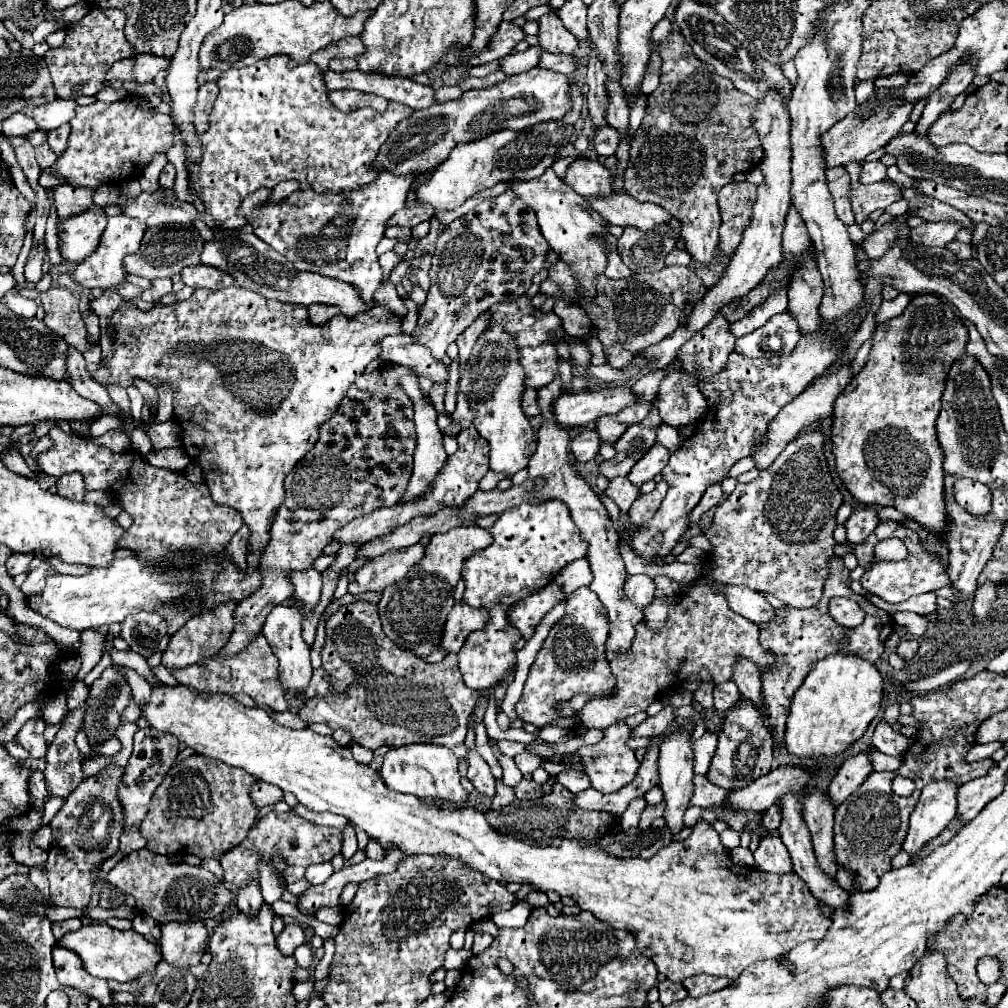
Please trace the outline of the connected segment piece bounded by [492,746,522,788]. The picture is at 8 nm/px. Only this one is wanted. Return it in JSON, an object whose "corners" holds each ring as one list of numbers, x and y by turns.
{"corners":[[492,746,492,749,494,749,494,754,497,757,502,770,504,770,504,778,502,778,502,782,504,782,506,786,514,788,514,786,522,780,522,772,518,770,513,758,501,754,495,746]]}

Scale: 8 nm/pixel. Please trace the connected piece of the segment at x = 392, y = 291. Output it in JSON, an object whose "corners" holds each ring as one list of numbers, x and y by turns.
{"corners":[[390,280,380,282,380,286,374,290,374,296,376,296,376,304,378,306,386,304,386,308,392,308,392,312,402,314,402,316,406,314,406,304,398,296,398,290,396,290,396,286]]}

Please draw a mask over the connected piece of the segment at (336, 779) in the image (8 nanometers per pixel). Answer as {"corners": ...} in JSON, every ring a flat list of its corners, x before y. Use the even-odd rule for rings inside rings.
{"corners":[[160,684,160,686,152,686,152,694,150,694,150,700,148,704,142,704,140,706,142,710,142,716,148,720,148,726,158,730,158,732,166,732,166,734,172,734,176,736,180,742,188,744,196,754,202,754,202,756,208,756,208,758,214,758,214,760,220,760,228,766,236,766,236,768,242,768,246,770,250,776,254,778,260,778,264,782,270,782,270,784,276,784,282,788,282,792,290,792,298,798,298,802,302,806,306,806,308,810,316,810,316,812,334,812,334,814,342,814,344,818,348,818,348,822,352,822,354,826,358,826,360,830,364,830,372,840,376,840,382,848,398,848,402,854,406,856,414,856,414,854,430,854,430,856,450,856,450,858,460,858,468,868,472,870,478,870,482,872,484,876,492,878,492,880,498,880,498,882,518,882,518,884,530,884,534,890,538,892,548,892,548,890,554,890,558,892,560,896,568,896,568,898,574,898,576,904,582,908,582,910,590,910,594,912,600,920,612,924,612,928,624,928,628,932,632,932,636,936,636,944,638,948,648,956,652,958,652,962,658,966,658,972,666,974,666,978,670,978,672,982,682,982,686,976,696,976,696,974,712,974,712,976,726,976,730,980,736,980,740,976,740,972,758,962,758,960,768,960,768,958,776,958,778,954,784,954,788,952,790,948,794,948,796,944,804,942,804,940,812,940,812,938,822,938,826,934,826,928,830,926,830,918,824,918,820,916,820,912,816,912,816,898,808,892,808,886,804,884,804,880,800,880,800,876,792,874,792,876,780,876,780,874,768,874,768,872,760,872,758,868,742,868,742,866,736,866,732,862,728,862,728,856,726,856,726,850,720,842,720,836,718,832,712,828,712,824,708,824,706,820,700,820,700,824,696,824,696,828,692,830,692,834,686,838,686,840,676,840,672,842,668,848,662,848,660,852,656,852,656,856,652,856,650,860,644,860,644,858,614,858,610,856,604,846,610,842,610,835,605,835,598,840,562,840,560,846,532,846,524,840,518,840,518,838,512,838,512,836,506,836,506,834,500,834,494,830,494,826,490,826,490,822,486,820,486,812,478,810,478,808,442,808,434,802,426,802,426,800,418,800,416,796,412,794,398,794,398,792,392,792,388,790,388,786,384,784,384,780,380,778,380,774,376,770,372,770,370,766,364,766,360,762,354,760,354,756,350,754,350,750,346,750,344,746,340,746,332,736,322,736,322,734,316,734,312,730,292,730,292,728,284,728,280,724,276,724,270,714,264,710,264,708,248,708,244,706,242,702,238,702,236,698,228,696,228,694,220,694,220,692,198,692,194,688,188,688,188,686,182,686,182,684,176,684,176,686,168,686,168,684]]}

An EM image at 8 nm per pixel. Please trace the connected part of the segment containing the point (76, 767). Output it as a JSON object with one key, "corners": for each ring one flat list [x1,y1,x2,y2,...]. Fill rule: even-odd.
{"corners":[[84,702,78,710,68,712,54,742,48,746,44,776,46,788,54,796,70,796,70,792,74,792,82,782,82,760,74,738,82,730,86,706,88,704]]}

